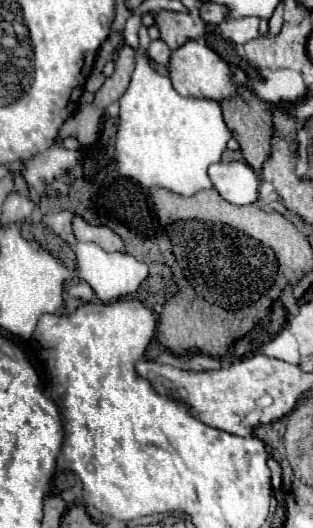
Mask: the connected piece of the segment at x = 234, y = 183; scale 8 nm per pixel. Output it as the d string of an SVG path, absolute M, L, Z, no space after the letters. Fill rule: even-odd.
M245 161L215 163L209 167L209 179L223 199L235 205L249 205L257 199L261 179Z

